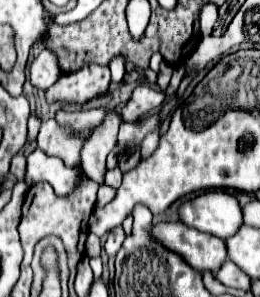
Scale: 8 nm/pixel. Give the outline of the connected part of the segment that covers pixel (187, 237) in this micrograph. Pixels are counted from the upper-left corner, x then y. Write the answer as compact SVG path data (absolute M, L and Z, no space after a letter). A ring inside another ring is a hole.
M175 223L175 251L199 273L217 271L227 259L227 247L223 239L209 233L195 231L183 223Z

